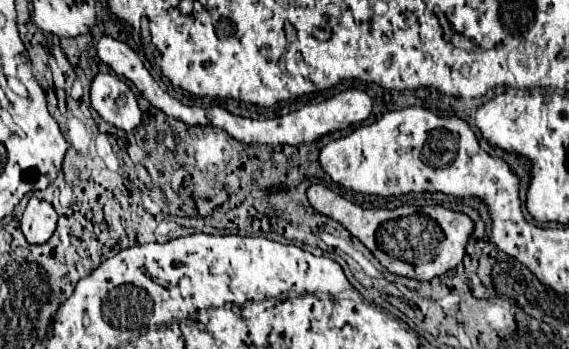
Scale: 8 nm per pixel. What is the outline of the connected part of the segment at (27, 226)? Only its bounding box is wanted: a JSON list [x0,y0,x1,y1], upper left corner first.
[21,196,57,244]

